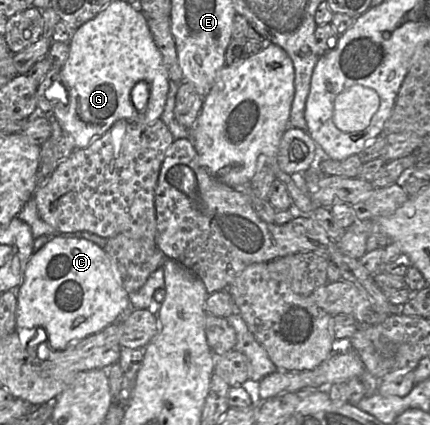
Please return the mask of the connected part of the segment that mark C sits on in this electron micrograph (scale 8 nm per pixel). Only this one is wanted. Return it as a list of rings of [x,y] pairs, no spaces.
[[[56,235],[50,242],[45,244],[38,252],[35,252],[28,262],[25,270],[24,282],[18,290],[18,307],[17,307],[17,327],[18,328],[34,328],[42,327],[46,330],[49,341],[53,349],[57,351],[65,350],[72,344],[92,336],[104,330],[108,326],[119,322],[125,316],[129,315],[131,310],[130,298],[127,293],[120,273],[114,262],[107,252],[96,243],[78,236],[72,235]]]

